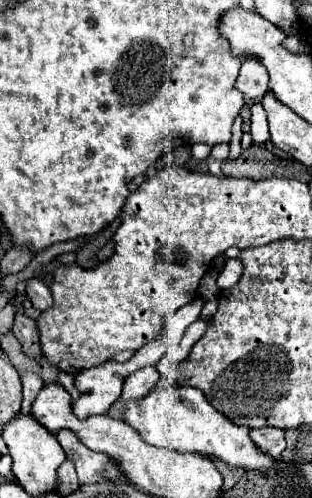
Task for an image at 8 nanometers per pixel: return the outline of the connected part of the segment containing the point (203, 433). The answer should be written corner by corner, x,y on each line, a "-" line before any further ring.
157,387
149,395
137,401
125,403
123,419
139,433
139,437
151,445
177,449
185,453
215,455
221,461
245,467
245,469
267,469
273,465
273,459
261,453
249,439
249,427
239,427
221,415
195,387

